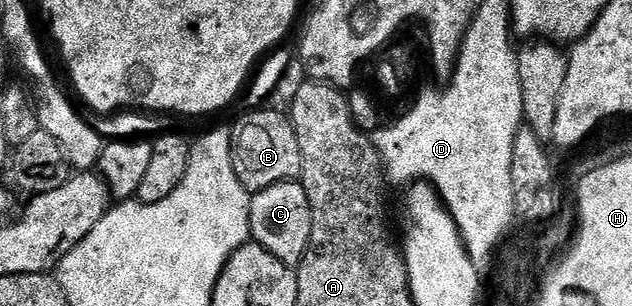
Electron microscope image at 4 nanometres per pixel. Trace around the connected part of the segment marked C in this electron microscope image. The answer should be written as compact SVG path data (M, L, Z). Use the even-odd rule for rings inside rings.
M286 180L254 193L251 198L249 222L254 243L269 250L269 254L273 254L283 264L298 265L309 246L311 233L309 198L305 194L302 183Z

